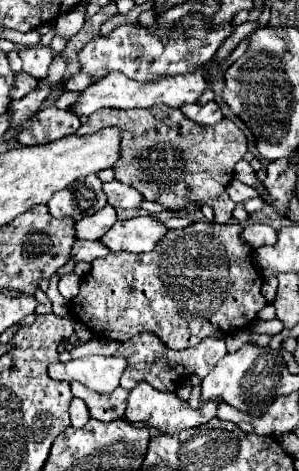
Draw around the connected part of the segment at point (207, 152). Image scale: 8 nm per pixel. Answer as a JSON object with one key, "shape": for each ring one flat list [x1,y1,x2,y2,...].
{"shape":[[157,104,155,108,127,110,127,112,103,108,103,110,91,114,89,120,77,130,77,134,79,136,91,134,91,132,97,132,97,130,107,128,107,126,119,126,123,130,123,154,121,154,123,160,119,160,113,168,115,180,137,188,145,196,145,200,155,200,169,210,181,208,187,202,209,204,215,210,215,222,227,224,235,204,225,194,225,188,235,176,233,174,235,164,247,152,247,138,233,121,225,118,214,125,199,125,195,124,193,120,187,120,187,116,183,116,183,112,179,108,167,108,165,104]]}

